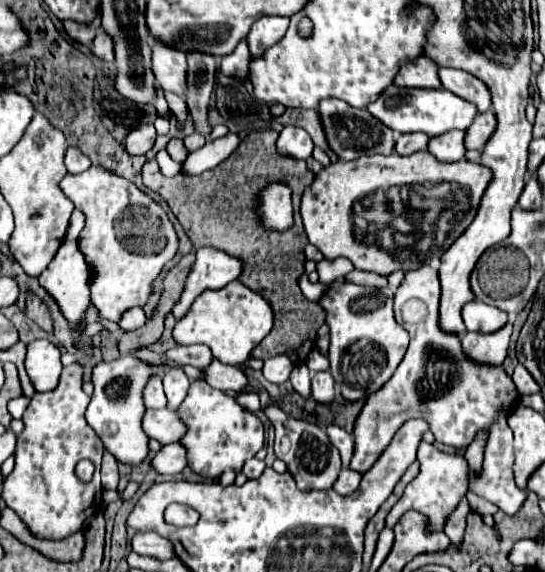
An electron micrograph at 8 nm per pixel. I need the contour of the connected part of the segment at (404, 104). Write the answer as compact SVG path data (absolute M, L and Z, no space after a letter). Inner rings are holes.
M390 85L386 87L386 91L382 91L382 95L370 103L370 107L366 107L378 121L382 121L386 127L398 131L398 133L414 133L414 131L422 131L430 137L442 135L450 129L468 129L472 119L476 117L476 107L460 97L456 97L454 93L446 91L446 89L408 89L408 87L398 87L398 85Z

